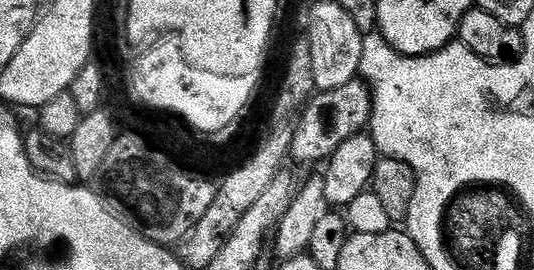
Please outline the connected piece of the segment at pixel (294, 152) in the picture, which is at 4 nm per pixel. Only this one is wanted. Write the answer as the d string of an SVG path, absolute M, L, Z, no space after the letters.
M360 78L347 82L347 86L339 86L335 90L317 92L300 113L299 119L301 121L298 122L297 128L292 129L293 141L289 147L289 155L294 161L297 159L301 164L309 164L312 160L328 161L329 156L335 154L335 150L339 150L339 146L343 146L343 142L347 142L347 138L368 129L372 116L373 94L369 85Z

